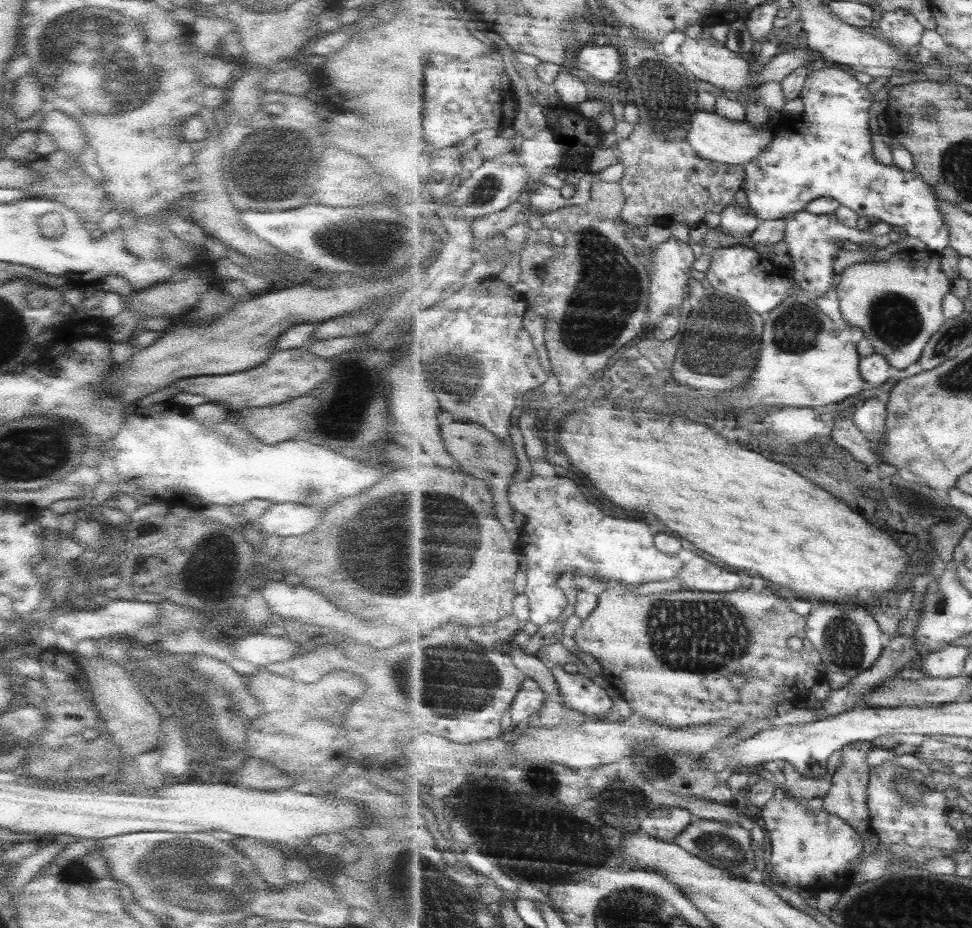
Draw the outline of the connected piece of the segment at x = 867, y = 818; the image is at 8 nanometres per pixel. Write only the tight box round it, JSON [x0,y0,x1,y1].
[823,742,873,834]

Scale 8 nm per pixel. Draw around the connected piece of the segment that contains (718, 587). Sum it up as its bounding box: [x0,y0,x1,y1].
[678,550,741,592]

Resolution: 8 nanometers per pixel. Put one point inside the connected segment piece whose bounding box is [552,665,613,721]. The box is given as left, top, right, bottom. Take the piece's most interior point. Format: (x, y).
(578, 692)

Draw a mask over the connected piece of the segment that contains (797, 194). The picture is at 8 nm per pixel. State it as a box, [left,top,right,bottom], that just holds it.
[743,66,951,253]

